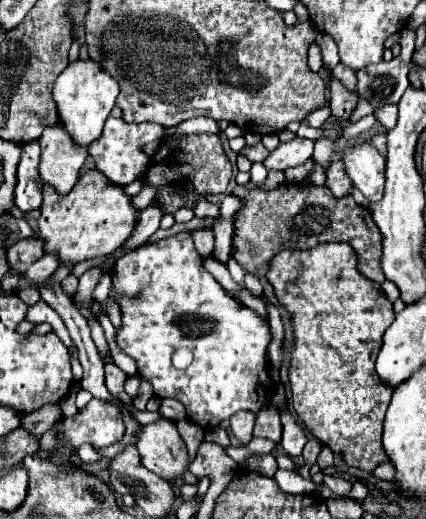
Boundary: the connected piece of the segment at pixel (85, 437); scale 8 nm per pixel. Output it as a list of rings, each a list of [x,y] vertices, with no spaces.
[[[92,398],[92,400],[88,402],[88,406],[82,408],[76,416],[64,418],[58,426],[54,426],[54,430],[50,430],[50,432],[46,432],[46,434],[42,436],[40,450],[42,450],[43,455],[40,456],[50,456],[52,448],[54,448],[56,444],[62,444],[64,440],[70,442],[74,448],[78,448],[82,442],[88,442],[88,444],[98,446],[98,448],[110,446],[110,444],[114,444],[114,442],[120,442],[122,436],[124,436],[124,432],[126,432],[126,428],[122,426],[122,412],[118,410],[118,406],[114,406],[114,402],[102,402],[102,400],[98,400],[98,398]]]

